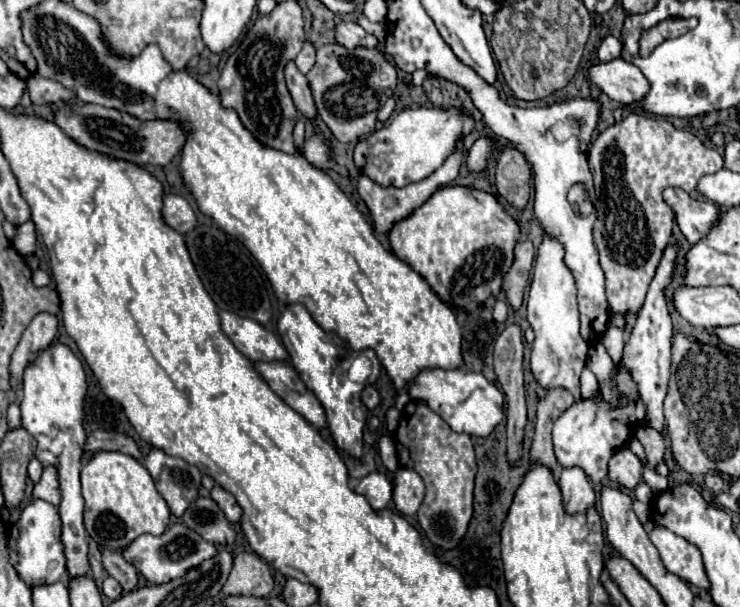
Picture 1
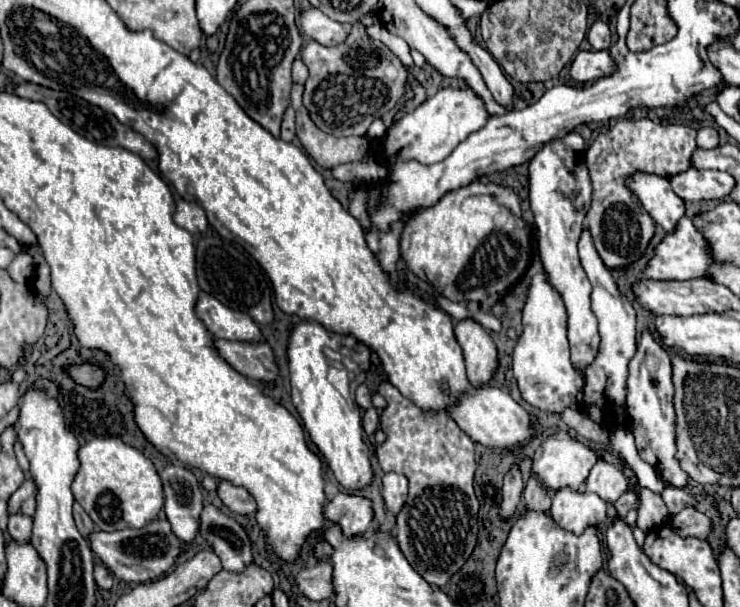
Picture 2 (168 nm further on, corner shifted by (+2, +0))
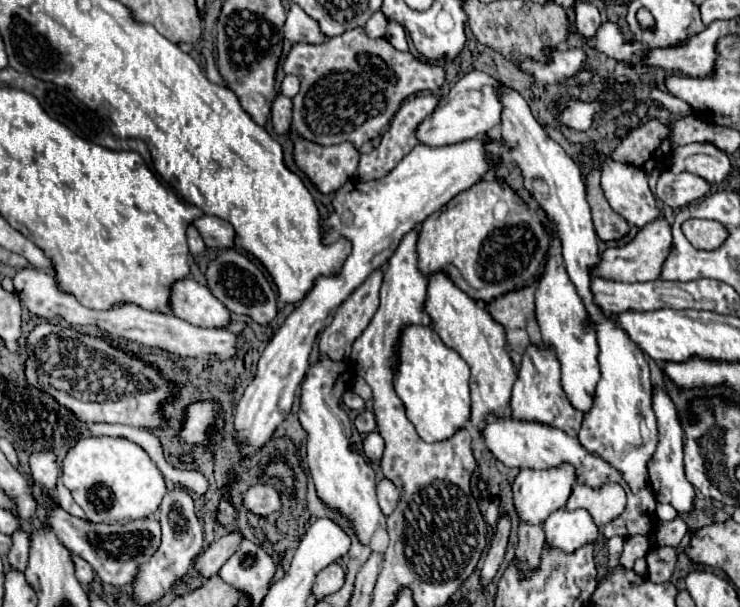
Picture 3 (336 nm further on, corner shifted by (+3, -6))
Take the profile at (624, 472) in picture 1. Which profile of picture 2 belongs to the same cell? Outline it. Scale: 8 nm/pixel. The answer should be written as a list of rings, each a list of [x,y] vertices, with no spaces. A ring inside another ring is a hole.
[[[600,459],[586,479],[586,491],[600,495],[606,503],[614,503],[622,493],[628,491],[628,477],[614,467],[614,463]]]

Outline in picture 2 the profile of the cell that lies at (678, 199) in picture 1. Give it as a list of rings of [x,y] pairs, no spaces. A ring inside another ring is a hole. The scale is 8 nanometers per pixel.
[[[636,173],[632,179],[628,179],[628,187],[638,195],[642,207],[652,215],[656,225],[664,227],[668,233],[674,231],[678,219],[684,217],[686,207],[684,201],[670,191],[668,179]]]

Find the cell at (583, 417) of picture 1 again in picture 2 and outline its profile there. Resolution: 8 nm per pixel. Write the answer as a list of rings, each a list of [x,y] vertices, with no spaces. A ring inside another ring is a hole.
[[[554,431],[552,435],[548,435],[542,445],[536,449],[536,455],[532,459],[532,471],[538,473],[542,477],[542,481],[552,489],[562,489],[562,487],[570,487],[574,491],[582,489],[584,481],[588,479],[594,463],[600,459],[598,455],[598,447],[592,443],[584,443],[580,439],[574,439],[572,435],[568,435],[568,431]]]

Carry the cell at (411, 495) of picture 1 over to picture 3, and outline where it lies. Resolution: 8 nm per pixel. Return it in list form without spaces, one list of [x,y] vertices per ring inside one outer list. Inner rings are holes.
[[[381,479],[377,483],[377,499],[383,515],[391,515],[399,501],[399,489],[389,479]]]

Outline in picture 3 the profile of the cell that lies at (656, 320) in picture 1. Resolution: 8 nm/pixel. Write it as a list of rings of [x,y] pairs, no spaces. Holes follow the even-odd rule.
[[[661,389],[653,393],[653,411],[657,417],[657,427],[659,427],[659,445],[657,445],[653,459],[649,461],[651,489],[659,503],[669,503],[679,515],[689,515],[693,511],[695,489],[683,473],[683,427],[679,423],[679,415],[677,415],[673,401]]]

